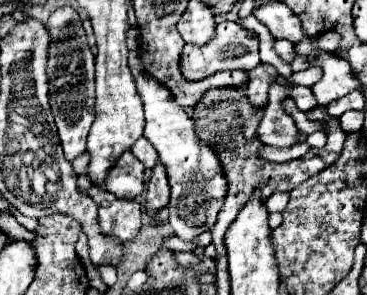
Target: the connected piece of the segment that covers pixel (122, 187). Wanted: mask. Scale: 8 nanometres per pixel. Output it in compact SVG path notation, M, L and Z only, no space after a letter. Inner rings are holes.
M126 151L118 163L108 171L104 187L120 199L136 199L142 195L146 181L144 181L144 165Z

